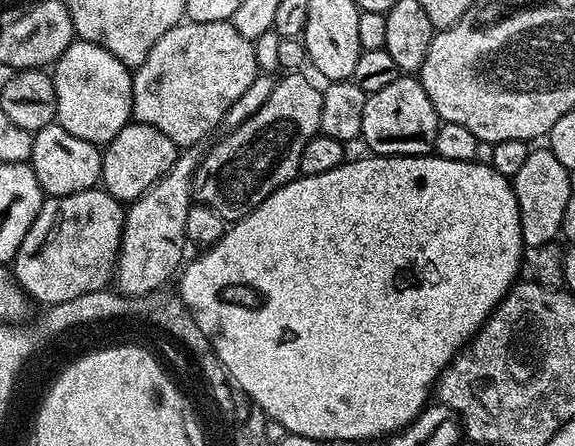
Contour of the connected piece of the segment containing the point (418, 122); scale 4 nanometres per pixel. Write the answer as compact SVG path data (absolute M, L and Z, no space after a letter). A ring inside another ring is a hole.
M398 76L387 88L368 95L363 104L363 128L360 141L370 146L377 156L420 156L433 154L435 132L441 127L441 119L431 104L431 96L420 80L413 76Z

